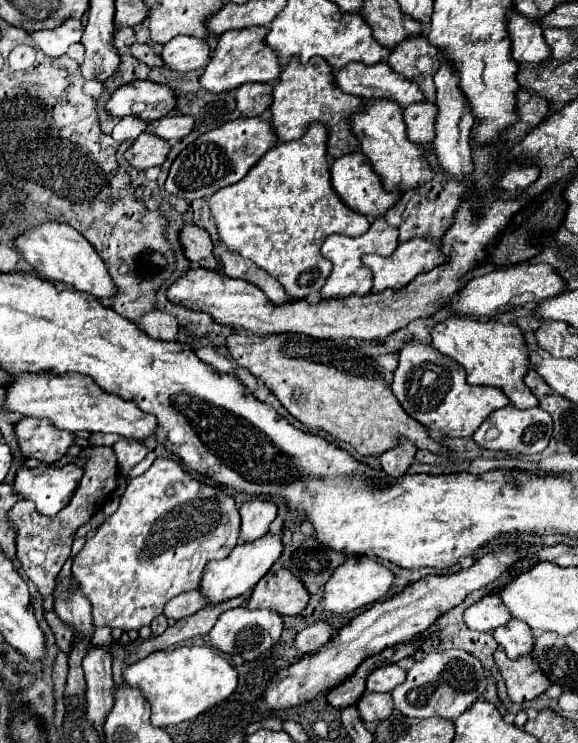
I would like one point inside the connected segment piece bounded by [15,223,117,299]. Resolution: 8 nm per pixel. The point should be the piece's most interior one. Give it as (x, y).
(57, 251)

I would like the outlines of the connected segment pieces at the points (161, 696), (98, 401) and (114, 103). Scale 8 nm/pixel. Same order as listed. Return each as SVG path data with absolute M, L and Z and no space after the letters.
M191 645L157 651L133 665L127 665L123 669L123 681L129 687L139 689L149 701L151 723L155 727L167 727L195 719L199 713L223 703L237 687L237 673L217 651L203 645Z
M23 373L19 377L13 377L13 383L7 387L5 409L9 413L23 413L27 417L47 417L53 425L57 425L57 429L65 429L71 433L101 431L137 441L143 441L145 437L153 435L155 429L159 427L155 415L143 413L133 401L125 401L117 395L105 393L91 377L79 373L63 373L63 375Z
M133 81L131 85L119 87L105 107L113 117L133 115L145 121L155 121L171 113L175 105L177 95L173 89L151 81Z

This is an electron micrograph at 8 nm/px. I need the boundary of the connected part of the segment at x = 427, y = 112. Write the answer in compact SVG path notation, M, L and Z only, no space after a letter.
M419 103L419 105L409 105L403 111L403 121L407 127L407 139L423 145L431 143L431 129L435 123L435 107L433 103Z

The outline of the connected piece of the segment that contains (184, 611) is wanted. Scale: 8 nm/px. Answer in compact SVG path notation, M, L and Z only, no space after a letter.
M199 589L195 591L187 591L177 595L175 599L171 599L165 607L165 617L173 617L173 619L183 619L193 615L195 611L203 609L207 605L207 599L203 597L203 593Z

